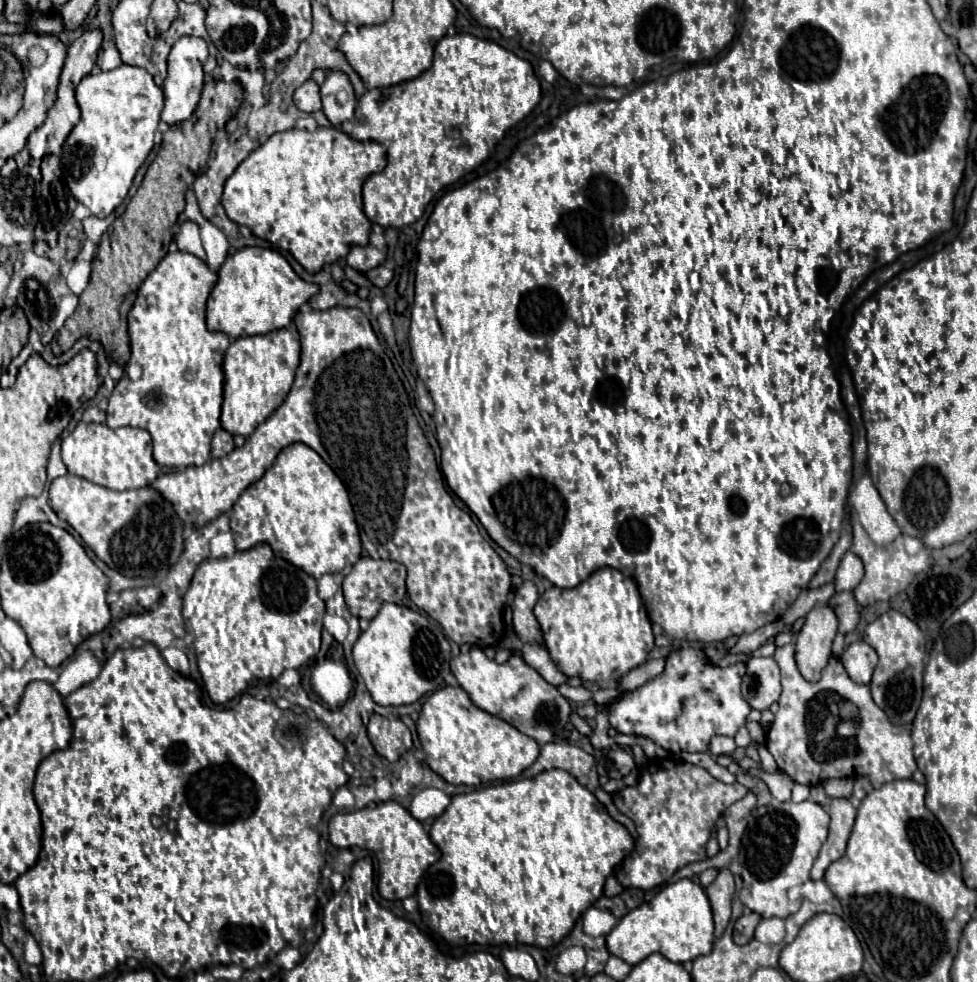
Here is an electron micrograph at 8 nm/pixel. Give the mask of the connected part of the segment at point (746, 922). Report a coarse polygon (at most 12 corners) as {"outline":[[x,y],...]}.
{"outline":[[746,911],[734,925],[734,941],[746,945],[762,917]]}

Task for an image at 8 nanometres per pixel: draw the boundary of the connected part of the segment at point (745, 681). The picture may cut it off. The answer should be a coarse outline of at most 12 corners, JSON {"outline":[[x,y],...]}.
{"outline":[[750,657],[742,697],[770,709],[780,697],[780,669],[772,657]]}

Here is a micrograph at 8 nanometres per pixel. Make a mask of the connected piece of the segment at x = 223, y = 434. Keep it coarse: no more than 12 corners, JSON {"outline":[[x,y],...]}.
{"outline":[[218,429],[212,439],[212,457],[224,457],[234,449],[232,435]]}

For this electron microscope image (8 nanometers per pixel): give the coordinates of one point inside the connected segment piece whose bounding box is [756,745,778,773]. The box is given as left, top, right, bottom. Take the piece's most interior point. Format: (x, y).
(766, 759)

